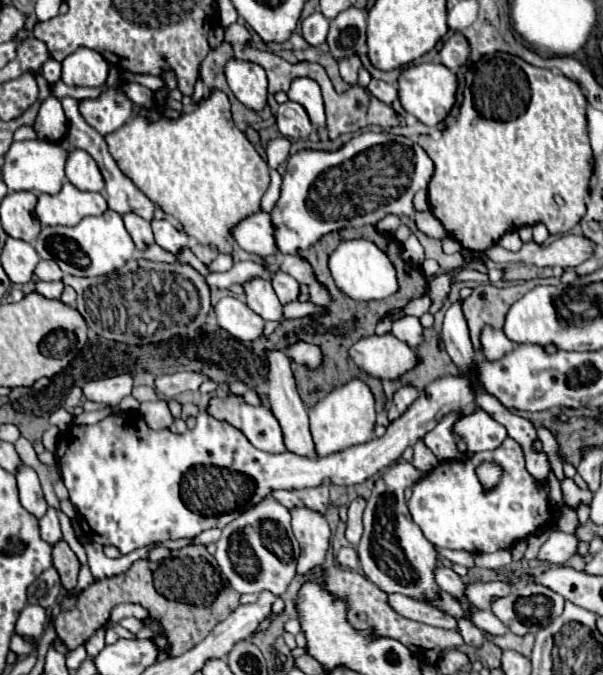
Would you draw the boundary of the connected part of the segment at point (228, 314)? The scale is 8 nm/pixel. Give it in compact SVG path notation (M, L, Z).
M232 296L222 298L214 310L218 316L218 324L242 342L252 342L264 332L266 320Z

